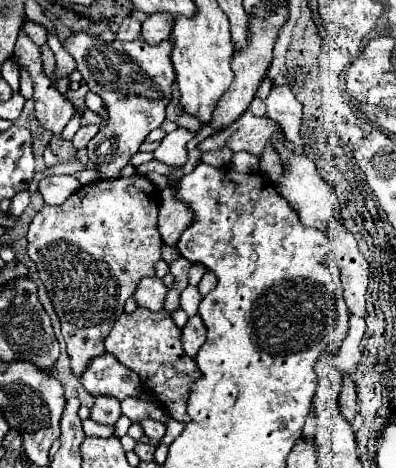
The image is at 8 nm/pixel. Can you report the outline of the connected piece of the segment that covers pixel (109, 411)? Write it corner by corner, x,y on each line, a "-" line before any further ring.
95,398
95,406
91,408
91,418
99,424
113,426
121,416
121,406
115,398

